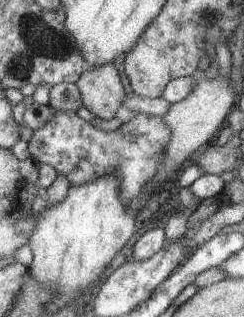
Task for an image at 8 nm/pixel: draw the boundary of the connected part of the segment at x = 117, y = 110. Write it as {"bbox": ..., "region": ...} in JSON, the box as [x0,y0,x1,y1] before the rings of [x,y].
{"bbox":[76,64,125,120],"region":[[[115,64],[86,68],[76,86],[82,93],[82,102],[99,120],[125,117],[123,101],[125,89]]]}

